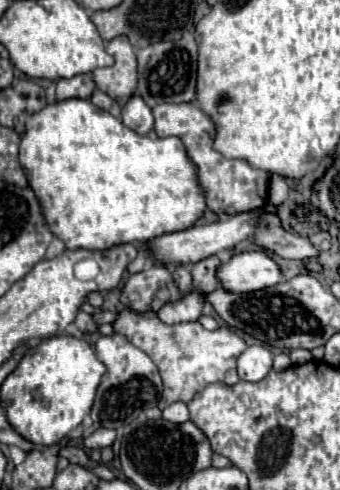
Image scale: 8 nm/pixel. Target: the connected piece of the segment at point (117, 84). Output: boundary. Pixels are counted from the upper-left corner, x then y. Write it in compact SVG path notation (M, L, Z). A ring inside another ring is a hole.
M126 36L106 42L106 52L114 58L114 66L96 68L92 72L94 82L102 92L124 106L136 86L136 54Z

